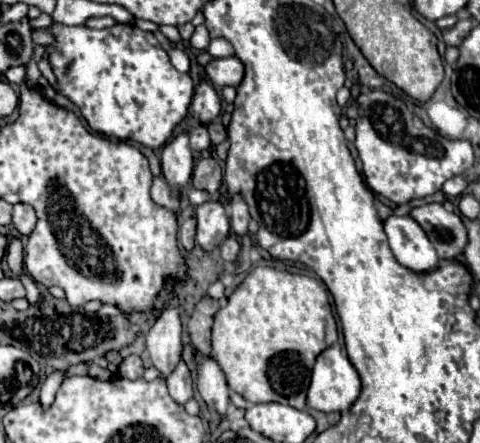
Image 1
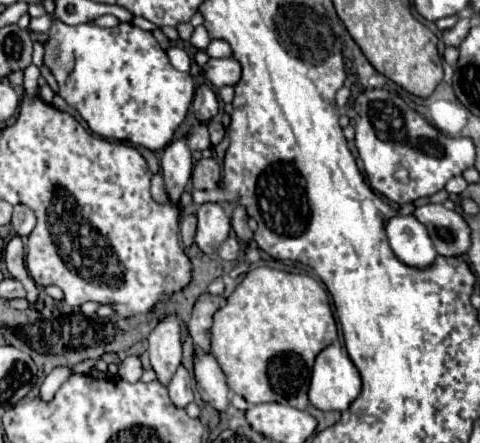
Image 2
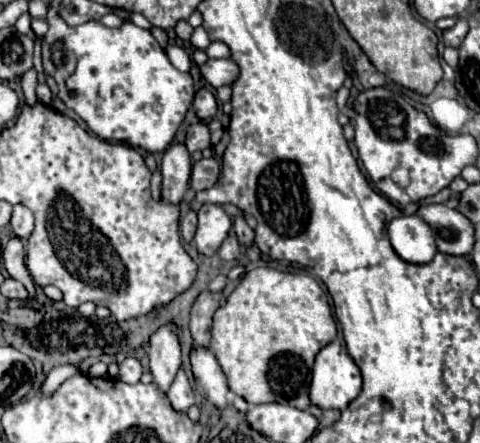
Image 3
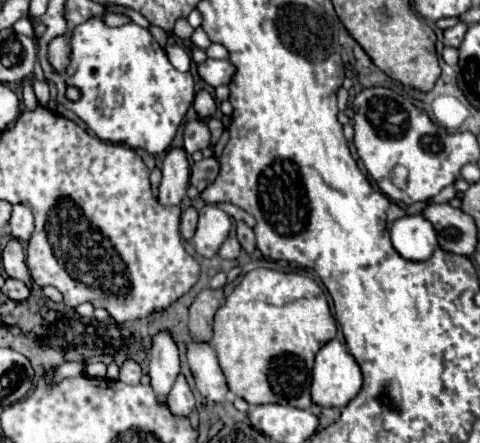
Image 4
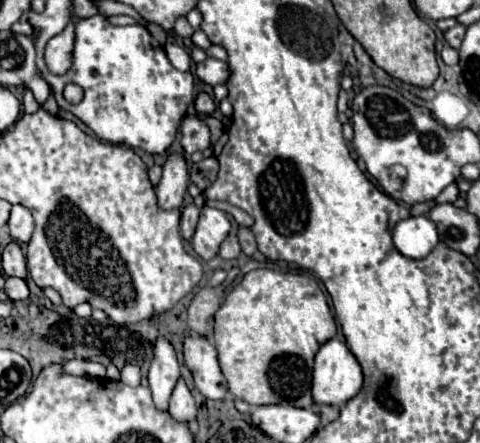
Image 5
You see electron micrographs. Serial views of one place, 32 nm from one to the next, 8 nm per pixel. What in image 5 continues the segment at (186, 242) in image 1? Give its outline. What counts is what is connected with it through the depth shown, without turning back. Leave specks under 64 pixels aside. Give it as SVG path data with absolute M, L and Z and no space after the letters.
M190 204L190 206L186 206L182 210L182 216L180 216L180 232L182 232L182 236L186 240L192 238L194 230L196 230L196 224L198 224L198 216L200 216L200 210L194 204Z

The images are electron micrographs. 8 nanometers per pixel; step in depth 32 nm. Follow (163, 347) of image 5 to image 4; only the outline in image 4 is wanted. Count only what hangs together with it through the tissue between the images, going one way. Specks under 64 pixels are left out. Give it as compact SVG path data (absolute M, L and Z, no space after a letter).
M160 332L152 340L150 350L150 386L156 392L156 400L166 406L168 392L172 390L172 384L176 382L176 376L180 374L180 360L178 360L178 348L170 334Z

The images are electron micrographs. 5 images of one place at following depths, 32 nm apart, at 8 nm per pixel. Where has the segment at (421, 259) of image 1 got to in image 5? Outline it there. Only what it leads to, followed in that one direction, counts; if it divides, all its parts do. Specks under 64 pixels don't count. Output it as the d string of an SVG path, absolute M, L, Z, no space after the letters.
M412 216L392 230L394 246L408 258L424 258L438 244L438 228L428 216Z

